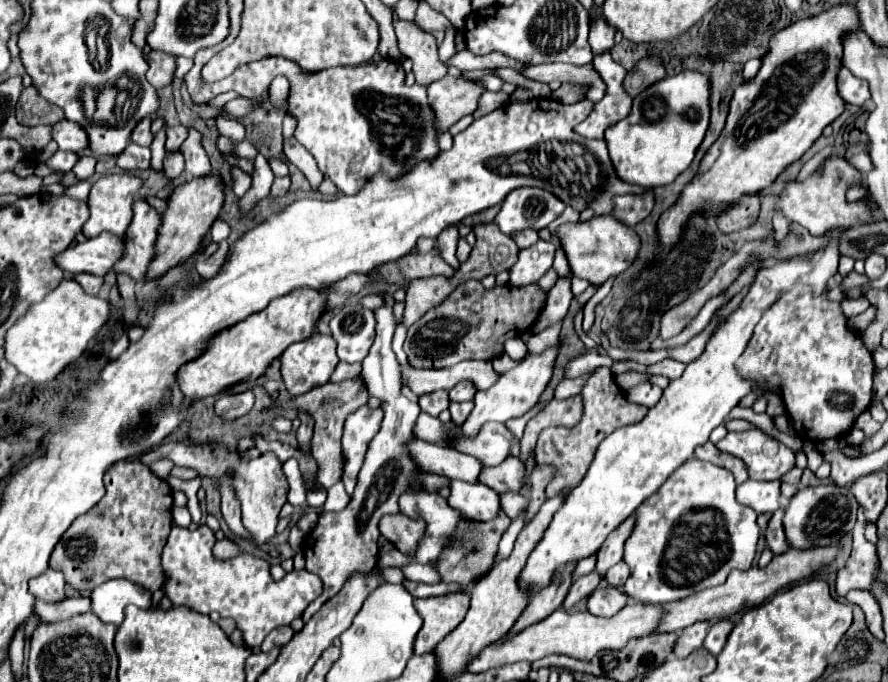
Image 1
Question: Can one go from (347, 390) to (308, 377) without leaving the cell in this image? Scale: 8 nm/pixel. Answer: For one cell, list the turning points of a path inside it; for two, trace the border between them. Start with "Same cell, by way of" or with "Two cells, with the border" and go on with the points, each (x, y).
Two cells, with the border (293, 396), (300, 396), (304, 393), (309, 393), (312, 389), (315, 389), (317, 386), (325, 385), (326, 383), (331, 382)

